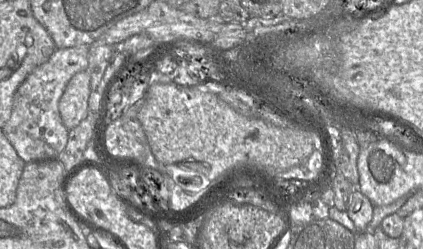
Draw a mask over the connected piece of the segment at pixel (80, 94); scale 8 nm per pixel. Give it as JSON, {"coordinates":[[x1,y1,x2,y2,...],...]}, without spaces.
{"coordinates":[[87,70,76,73,67,83,58,108,61,120,68,131,86,118,90,91,90,75]]}

